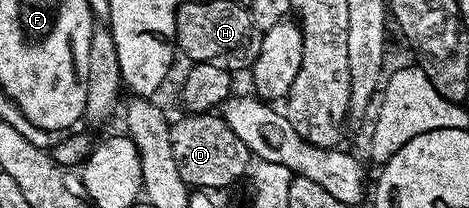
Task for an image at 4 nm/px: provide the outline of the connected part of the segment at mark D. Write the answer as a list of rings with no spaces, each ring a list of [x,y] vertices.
[[[185,113],[183,117],[171,123],[172,147],[174,161],[178,163],[178,176],[182,176],[189,188],[215,192],[223,186],[234,185],[244,173],[244,177],[249,173],[254,162],[253,156],[246,144],[234,136],[234,128],[227,126],[219,113]]]

